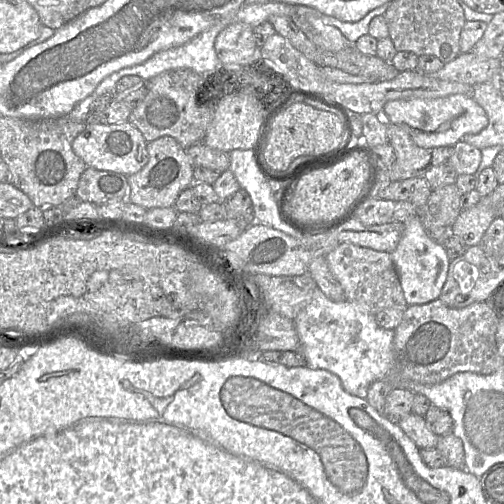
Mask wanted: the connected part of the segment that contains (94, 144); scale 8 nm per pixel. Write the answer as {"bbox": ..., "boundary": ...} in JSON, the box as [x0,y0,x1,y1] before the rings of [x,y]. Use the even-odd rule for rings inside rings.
{"bbox":[72,123,148,176],"boundary":[[[90,123],[72,142],[74,153],[87,165],[97,170],[111,171],[126,176],[140,171],[148,162],[147,141],[132,124]]]}

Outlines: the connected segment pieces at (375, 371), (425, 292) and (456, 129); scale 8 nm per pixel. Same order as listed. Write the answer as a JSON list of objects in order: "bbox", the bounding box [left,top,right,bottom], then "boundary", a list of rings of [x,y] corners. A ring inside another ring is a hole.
[{"bbox":[291,287,395,398],"boundary":[[[317,287],[310,302],[293,321],[299,338],[299,349],[291,352],[300,353],[308,368],[335,374],[343,389],[351,395],[366,398],[368,388],[373,382],[386,379],[395,370],[394,330],[379,327],[375,315],[361,306],[348,301],[333,302]]]},{"bbox":[390,214,450,306],"boundary":[[[420,214],[403,223],[401,239],[390,256],[408,306],[427,304],[439,298],[447,278],[450,260],[443,244],[434,242],[426,234]]]},{"bbox":[382,94,488,148],"boundary":[[[454,94],[436,99],[400,99],[388,101],[383,108],[382,118],[404,128],[413,141],[422,148],[451,146],[467,134],[477,134],[488,124],[485,110],[465,94]]]}]

